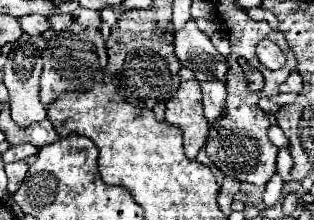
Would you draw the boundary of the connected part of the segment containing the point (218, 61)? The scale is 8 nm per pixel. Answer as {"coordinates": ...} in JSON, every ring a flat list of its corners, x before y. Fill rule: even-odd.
{"coordinates":[[192,18,174,32,174,54,200,82,226,80,226,58,212,46,210,38,198,30]]}

